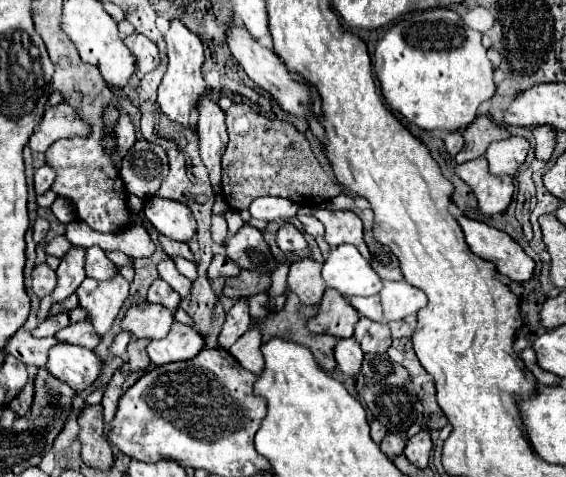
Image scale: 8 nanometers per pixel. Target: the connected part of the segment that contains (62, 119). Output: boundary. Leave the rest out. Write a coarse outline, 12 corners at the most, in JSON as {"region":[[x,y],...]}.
{"region":[[70,105],[46,107],[30,137],[32,153],[58,139],[88,135]]}

